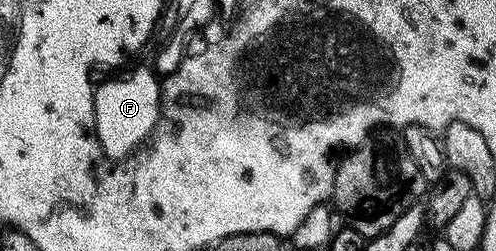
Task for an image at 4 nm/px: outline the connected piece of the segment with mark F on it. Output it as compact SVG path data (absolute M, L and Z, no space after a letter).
M141 65L130 76L124 79L108 81L102 85L96 85L93 90L95 103L95 133L103 156L110 161L122 161L143 146L155 132L156 125L162 116L162 85L159 78L149 70L149 66Z

